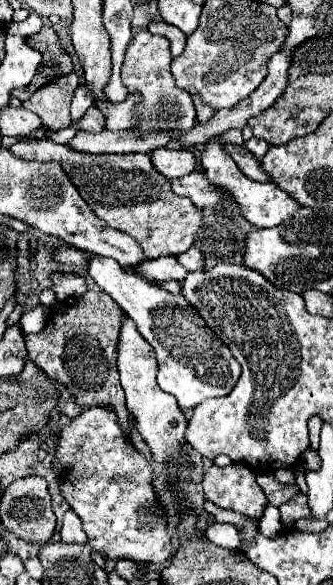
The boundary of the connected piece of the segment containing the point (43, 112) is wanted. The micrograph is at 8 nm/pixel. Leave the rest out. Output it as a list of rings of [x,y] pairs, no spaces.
[[[77,73],[63,75],[41,89],[37,89],[31,99],[23,101],[23,107],[33,111],[37,117],[41,117],[43,127],[47,129],[65,129],[71,125],[69,117],[69,105],[73,99],[73,91],[79,85]]]

